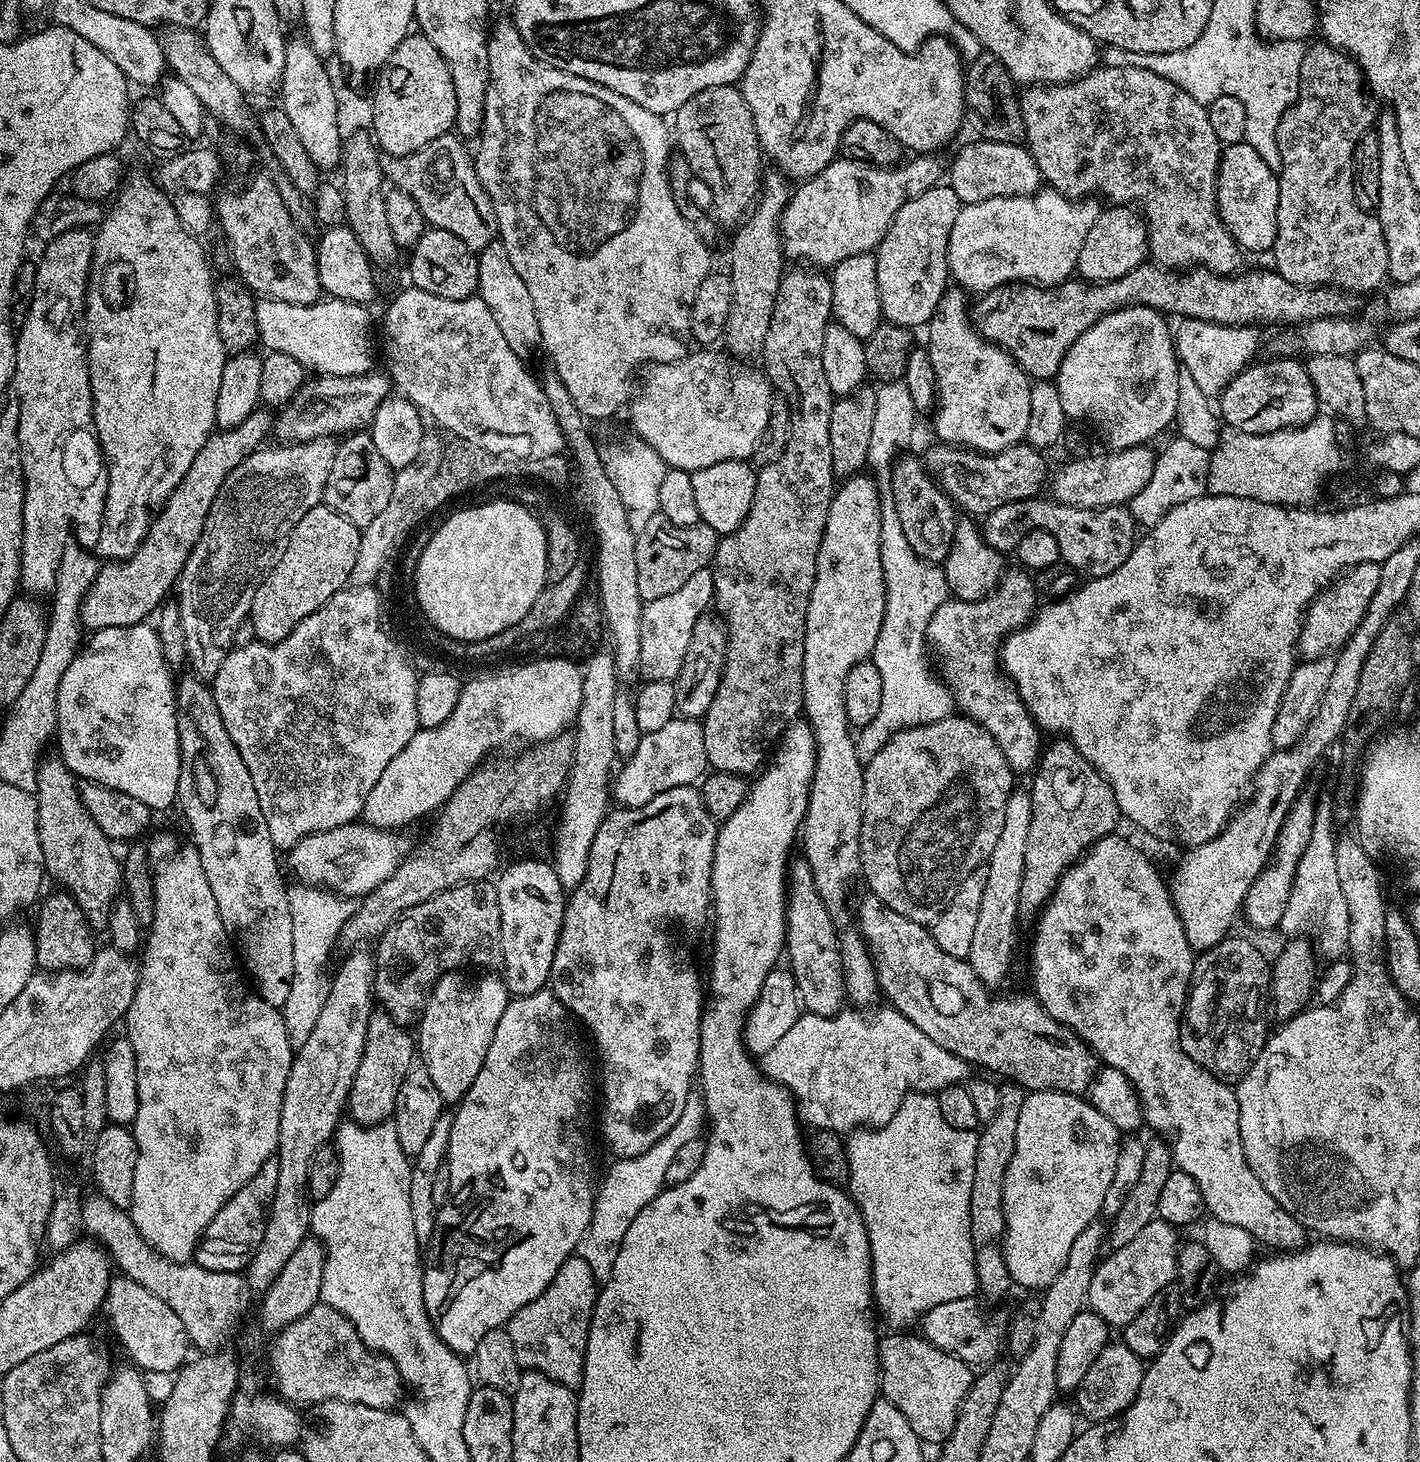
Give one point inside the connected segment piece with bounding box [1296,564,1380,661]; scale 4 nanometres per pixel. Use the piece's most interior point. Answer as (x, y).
(1338, 610)

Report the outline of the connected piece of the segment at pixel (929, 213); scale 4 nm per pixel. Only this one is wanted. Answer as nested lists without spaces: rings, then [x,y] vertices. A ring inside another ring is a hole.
[[[937,186],[905,199],[898,214],[894,214],[892,224],[886,230],[880,247],[874,252],[878,266],[878,298],[882,302],[882,317],[887,323],[916,330],[919,324],[920,327],[927,325],[936,313],[942,294],[950,287],[948,243],[950,232],[954,230],[954,218],[958,218],[961,206],[958,194],[954,194],[950,186]]]

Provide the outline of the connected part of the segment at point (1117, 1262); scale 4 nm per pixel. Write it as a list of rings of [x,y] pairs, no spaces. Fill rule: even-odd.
[[[1155,1219],[1126,1246],[1109,1251],[1097,1263],[1088,1291],[1088,1308],[1096,1312],[1110,1326],[1123,1326],[1133,1320],[1164,1288],[1176,1280],[1177,1229],[1165,1220]]]

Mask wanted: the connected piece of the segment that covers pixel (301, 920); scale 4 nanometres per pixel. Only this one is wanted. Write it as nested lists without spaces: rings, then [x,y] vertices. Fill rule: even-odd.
[[[296,886],[288,893],[290,918],[294,922],[294,978],[290,982],[290,994],[283,1006],[284,1025],[294,1046],[306,1042],[314,1022],[326,1002],[330,983],[328,955],[338,944],[344,923],[354,914],[356,904],[351,899],[329,892],[319,886]]]

